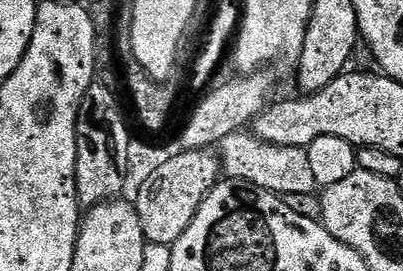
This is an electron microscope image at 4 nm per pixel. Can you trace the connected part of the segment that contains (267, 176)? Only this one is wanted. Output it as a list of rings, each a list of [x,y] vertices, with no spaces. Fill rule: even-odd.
[[[244,129],[223,138],[217,145],[217,153],[222,172],[237,183],[267,190],[282,197],[289,194],[311,194],[318,190],[316,173],[305,147],[281,147],[265,143],[254,132]]]

